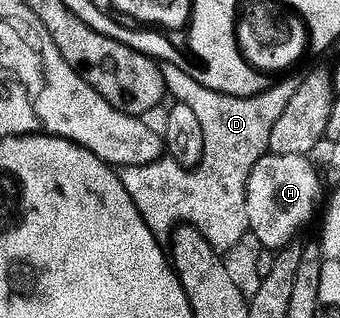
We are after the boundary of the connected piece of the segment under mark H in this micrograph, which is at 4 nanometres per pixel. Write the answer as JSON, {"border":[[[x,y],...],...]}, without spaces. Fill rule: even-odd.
{"border":[[[264,153],[252,166],[245,199],[248,229],[264,249],[277,252],[288,246],[315,217],[316,206],[320,203],[320,175],[310,160],[308,155]]]}

